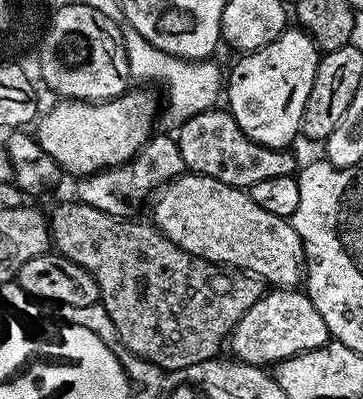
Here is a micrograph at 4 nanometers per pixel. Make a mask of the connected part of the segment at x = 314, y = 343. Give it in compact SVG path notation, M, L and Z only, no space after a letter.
M274 288L270 292L262 294L261 299L244 314L233 330L229 346L234 358L267 367L330 342L327 323L305 292L294 288Z

